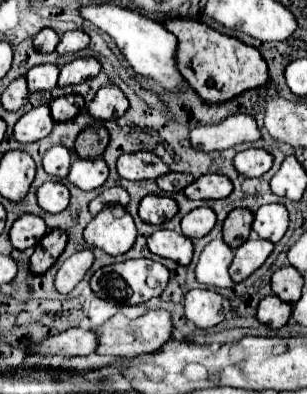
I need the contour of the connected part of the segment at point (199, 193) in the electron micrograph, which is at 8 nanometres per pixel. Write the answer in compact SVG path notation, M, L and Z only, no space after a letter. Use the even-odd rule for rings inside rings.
M202 175L184 189L188 199L224 199L232 193L232 183L224 175Z

